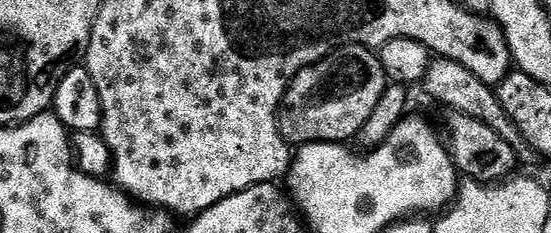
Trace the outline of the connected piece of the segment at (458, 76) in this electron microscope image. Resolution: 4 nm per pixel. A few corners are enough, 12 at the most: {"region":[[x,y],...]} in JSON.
{"region":[[432,59],[429,97],[485,122],[518,159],[535,153],[505,114],[498,93],[460,63]]}

